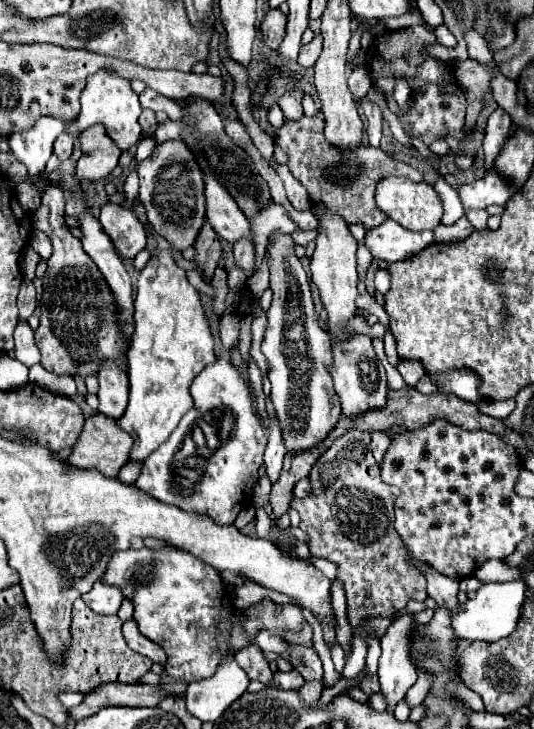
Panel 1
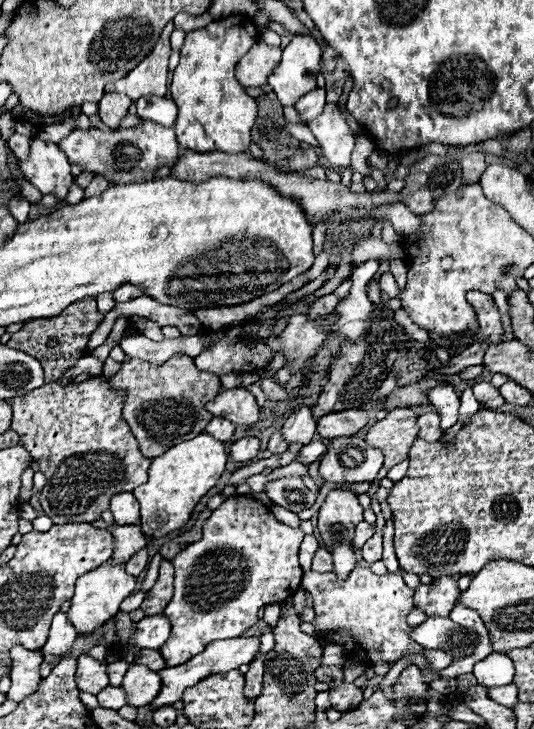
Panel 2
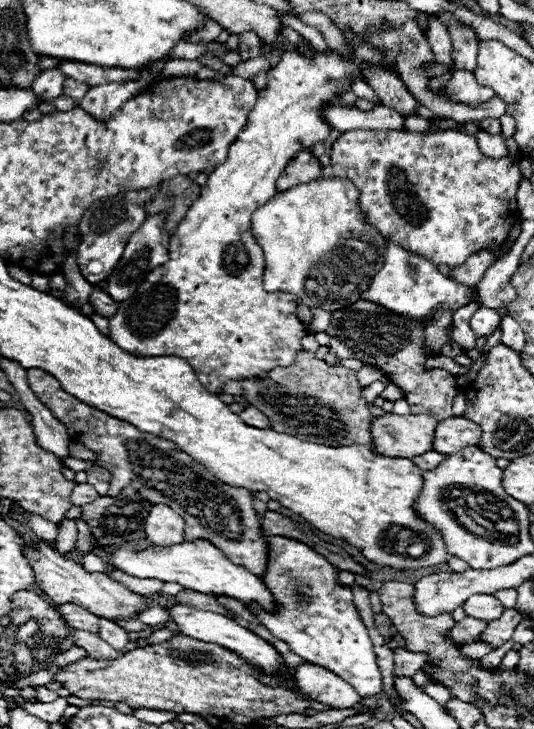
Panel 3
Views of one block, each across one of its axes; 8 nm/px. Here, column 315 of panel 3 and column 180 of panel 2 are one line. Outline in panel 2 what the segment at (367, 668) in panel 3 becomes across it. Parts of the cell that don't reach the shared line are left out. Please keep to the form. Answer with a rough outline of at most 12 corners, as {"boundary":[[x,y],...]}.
{"boundary":[[232,496],[176,554],[168,666],[300,588],[304,532]]}

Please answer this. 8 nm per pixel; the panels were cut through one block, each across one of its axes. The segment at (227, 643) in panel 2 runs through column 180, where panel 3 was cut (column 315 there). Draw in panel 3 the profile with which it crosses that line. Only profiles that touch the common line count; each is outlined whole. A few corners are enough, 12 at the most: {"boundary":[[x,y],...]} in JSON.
{"boundary":[[310,662],[296,668],[296,684],[336,710],[360,696],[346,680]]}

